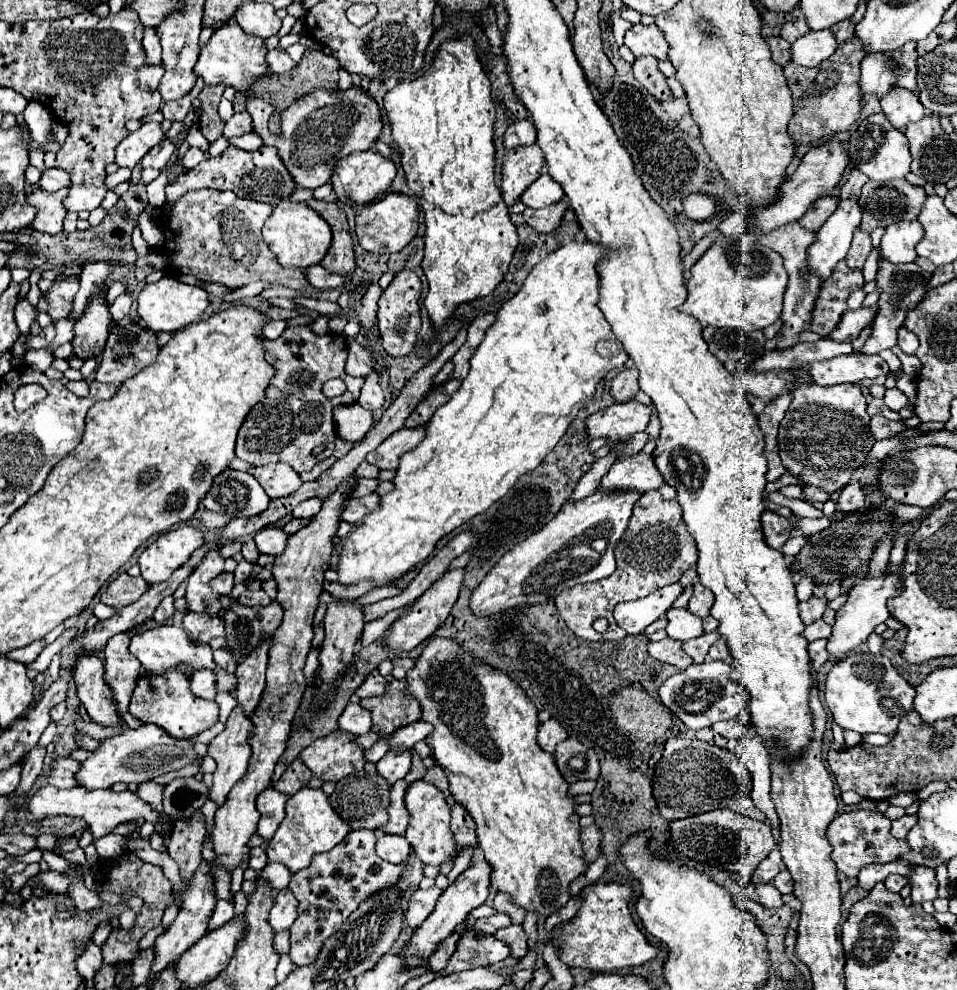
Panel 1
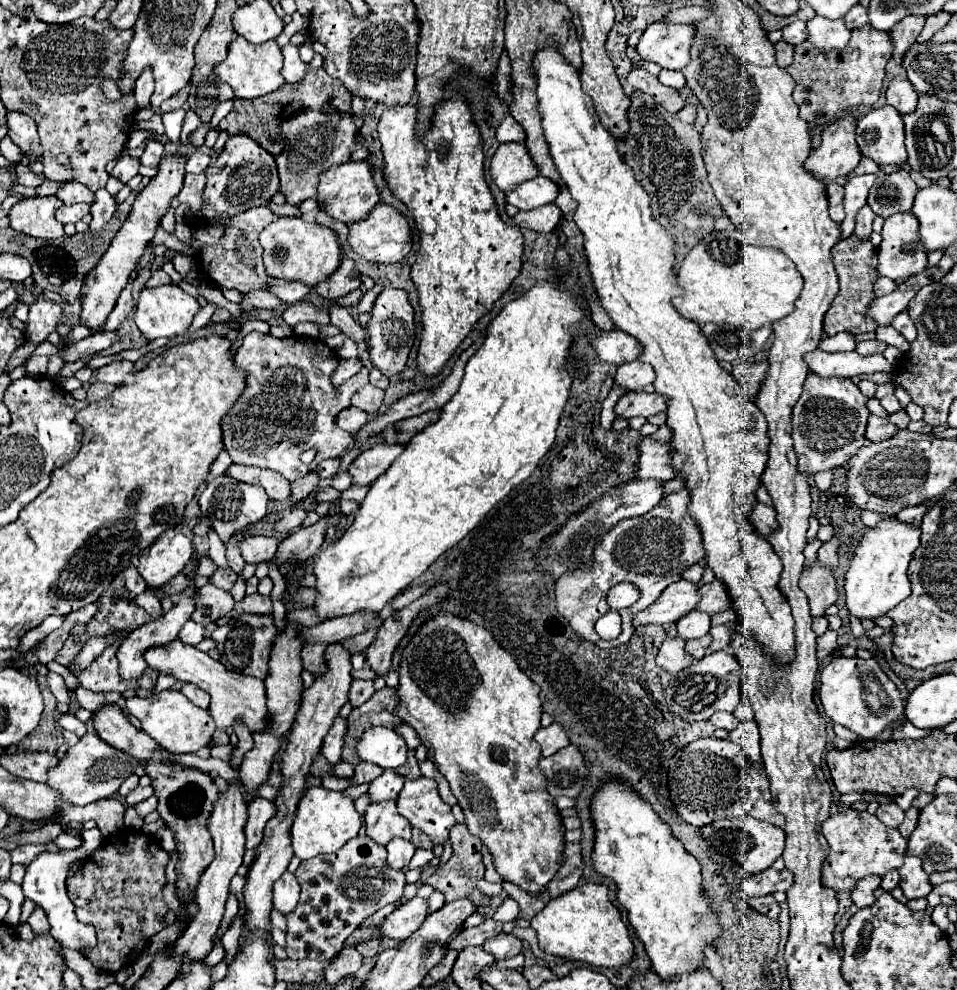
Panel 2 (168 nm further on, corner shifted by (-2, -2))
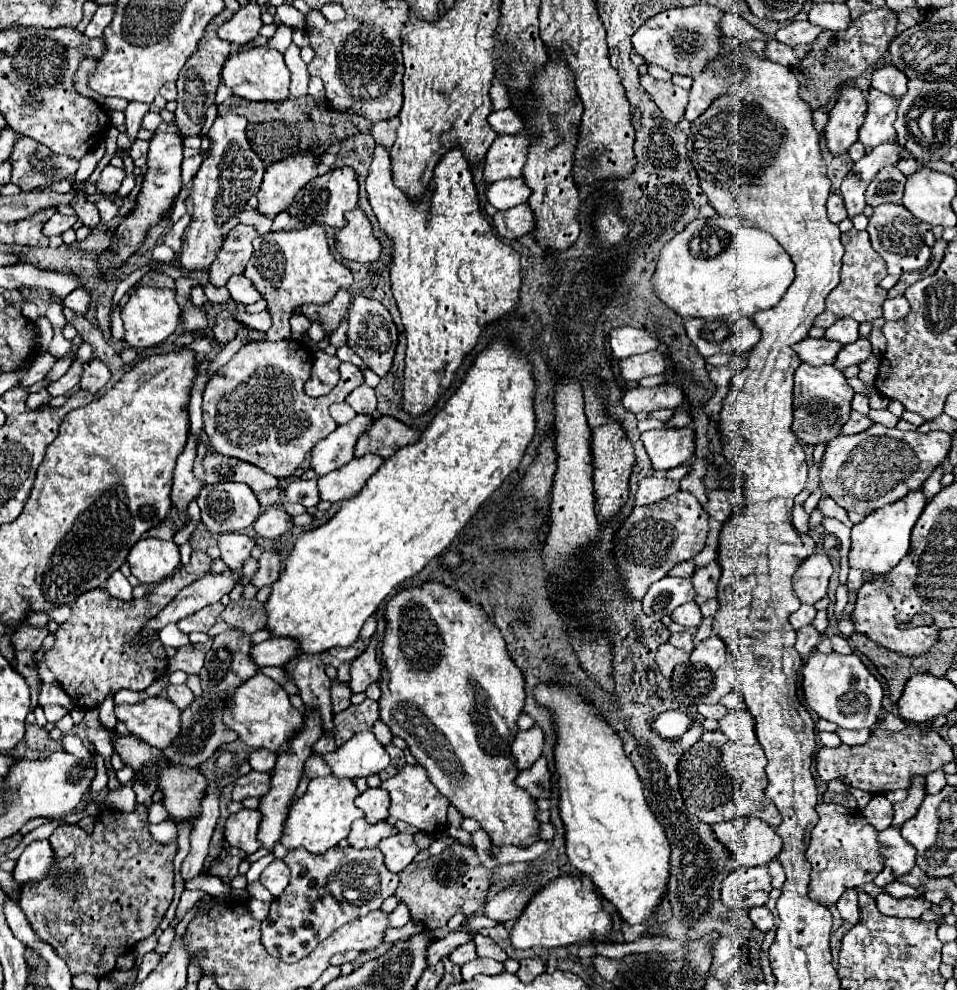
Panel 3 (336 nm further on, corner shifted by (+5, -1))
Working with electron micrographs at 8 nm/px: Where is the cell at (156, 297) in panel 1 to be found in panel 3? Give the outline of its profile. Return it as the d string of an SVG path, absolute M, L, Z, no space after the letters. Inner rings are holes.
M139 287L135 295L131 295L129 303L121 311L121 319L125 325L125 343L135 349L153 347L165 341L181 323L181 307L177 305L177 297L173 289L157 289L157 287Z

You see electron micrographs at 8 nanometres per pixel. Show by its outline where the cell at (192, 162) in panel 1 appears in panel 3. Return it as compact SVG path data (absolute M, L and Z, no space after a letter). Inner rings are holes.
M195 155L195 157L189 157L189 159L183 161L183 185L187 185L195 177L195 173L201 167L201 163L203 163L201 155Z

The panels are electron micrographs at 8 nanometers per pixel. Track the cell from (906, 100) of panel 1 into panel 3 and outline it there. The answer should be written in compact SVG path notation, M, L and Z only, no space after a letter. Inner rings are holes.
M883 65L883 67L873 71L873 83L871 85L873 85L873 89L877 89L881 93L899 99L905 95L907 77L899 69L895 69L893 65Z

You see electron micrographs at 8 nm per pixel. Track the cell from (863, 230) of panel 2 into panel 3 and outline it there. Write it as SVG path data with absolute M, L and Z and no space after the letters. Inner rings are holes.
M851 173L843 179L843 183L841 183L841 197L843 197L843 201L845 201L845 207L847 207L847 215L849 215L849 219L853 219L855 215L859 215L859 213L863 213L863 209L865 209L865 183L861 183L861 181L857 181Z

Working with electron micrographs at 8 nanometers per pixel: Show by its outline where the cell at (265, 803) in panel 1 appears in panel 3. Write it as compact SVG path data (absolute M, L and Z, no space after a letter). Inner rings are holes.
M241 809L235 815L229 815L225 825L225 841L231 847L243 849L247 855L255 853L261 845L257 841L257 827L261 813L257 809Z

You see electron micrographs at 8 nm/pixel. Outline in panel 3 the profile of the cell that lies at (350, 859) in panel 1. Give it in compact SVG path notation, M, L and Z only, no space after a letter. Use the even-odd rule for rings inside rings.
M333 847L323 855L313 855L307 849L291 849L283 861L291 869L291 881L281 897L273 899L267 919L261 923L261 941L269 955L285 963L307 957L337 927L379 909L399 885L399 877L385 867L383 853L377 847Z

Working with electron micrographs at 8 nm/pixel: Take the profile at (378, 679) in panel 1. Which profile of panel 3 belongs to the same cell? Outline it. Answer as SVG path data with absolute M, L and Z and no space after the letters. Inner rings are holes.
M333 683L331 685L331 703L333 703L333 713L339 713L343 709L347 709L351 705L351 691L349 691L349 685L347 683Z

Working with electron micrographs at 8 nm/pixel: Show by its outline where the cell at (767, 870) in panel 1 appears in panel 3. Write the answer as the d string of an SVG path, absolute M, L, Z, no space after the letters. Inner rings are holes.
M741 867L721 883L721 899L733 909L751 909L765 905L771 891L767 867Z

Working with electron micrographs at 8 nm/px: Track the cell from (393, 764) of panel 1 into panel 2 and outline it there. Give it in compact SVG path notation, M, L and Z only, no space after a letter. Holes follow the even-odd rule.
M384 770L382 776L378 776L374 782L370 782L368 796L374 804L376 802L386 802L386 800L396 800L400 790L402 790L402 784L404 784L402 776L398 776L392 770Z

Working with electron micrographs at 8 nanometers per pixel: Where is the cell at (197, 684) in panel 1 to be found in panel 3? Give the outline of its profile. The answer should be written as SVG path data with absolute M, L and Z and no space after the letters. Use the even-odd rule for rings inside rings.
M169 685L167 695L179 709L185 709L185 705L191 705L195 699L193 691L187 685Z

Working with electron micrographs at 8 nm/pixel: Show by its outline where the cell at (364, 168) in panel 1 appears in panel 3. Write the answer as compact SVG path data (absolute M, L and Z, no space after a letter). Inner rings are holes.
M339 167L329 173L323 173L315 179L311 179L295 197L295 201L289 205L289 213L303 221L303 225L329 225L335 229L345 227L345 213L355 209L359 201L359 185L357 185L357 175L349 167Z

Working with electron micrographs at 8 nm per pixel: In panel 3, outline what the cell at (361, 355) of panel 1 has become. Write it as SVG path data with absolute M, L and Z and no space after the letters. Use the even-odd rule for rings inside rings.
M325 351L313 353L313 373L305 383L305 393L311 397L327 395L339 381L339 365L341 359L335 355L327 355Z

